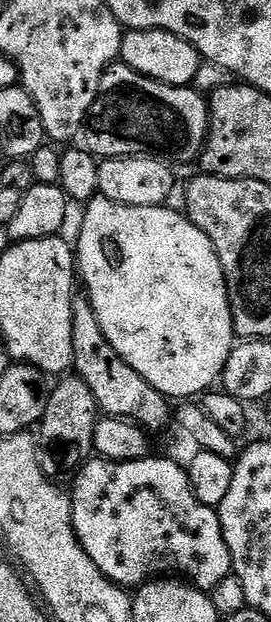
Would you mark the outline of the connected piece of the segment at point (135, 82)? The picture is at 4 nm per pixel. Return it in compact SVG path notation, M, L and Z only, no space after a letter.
M127 67L116 68L109 68L100 81L96 101L88 114L86 129L92 134L89 135L86 145L92 156L97 159L111 159L159 155L172 163L195 162L204 152L204 142L208 140L208 103L205 94L195 93L195 88L192 87L155 81Z

